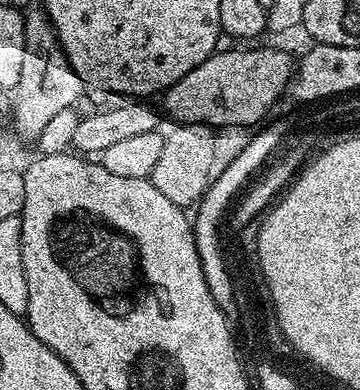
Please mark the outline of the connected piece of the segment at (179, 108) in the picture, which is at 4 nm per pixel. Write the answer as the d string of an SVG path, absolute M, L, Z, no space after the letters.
M240 48L244 49L228 49L225 53L223 51L213 53L211 57L204 60L198 67L194 67L194 71L190 71L190 75L182 75L182 79L178 79L178 83L174 83L166 90L162 100L164 100L165 107L168 108L169 115L173 117L173 122L185 125L206 125L209 127L230 124L256 127L268 117L266 115L271 111L272 104L283 93L285 96L286 90L289 88L294 76L294 57L292 61L291 55L283 53L280 49Z

